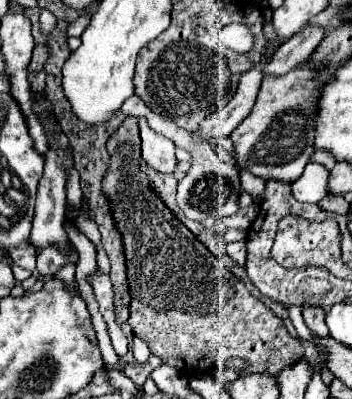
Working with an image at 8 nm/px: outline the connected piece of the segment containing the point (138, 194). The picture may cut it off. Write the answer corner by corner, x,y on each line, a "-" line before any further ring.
127,117
107,141
109,167
107,175
103,177
103,195
109,201
111,215
117,231
121,233
125,249
131,295
129,325
133,328
133,334
148,344
152,354
159,355
163,363
173,365
187,379
207,375
209,371
221,371
225,359
229,357
243,357
249,363
249,369
243,373
277,373
285,365
303,359
305,349
299,339
289,335
283,319
277,317
261,299
255,299
237,275
233,275
229,269
219,269
213,253
175,217
151,183
113,183
113,165
119,169
131,169
133,163
141,159
139,143
137,119

